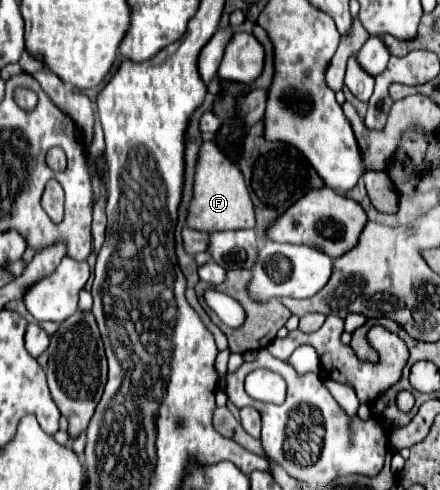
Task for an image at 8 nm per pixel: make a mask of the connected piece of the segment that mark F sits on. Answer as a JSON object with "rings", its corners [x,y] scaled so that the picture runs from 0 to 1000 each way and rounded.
{"rings":[[[480,288],[457,292],[443,341],[439,406],[430,414],[430,435],[425,435],[425,459],[457,476],[480,476],[520,467],[575,467],[580,463],[575,455],[580,455],[575,414],[543,341],[534,341],[489,292]]]}

